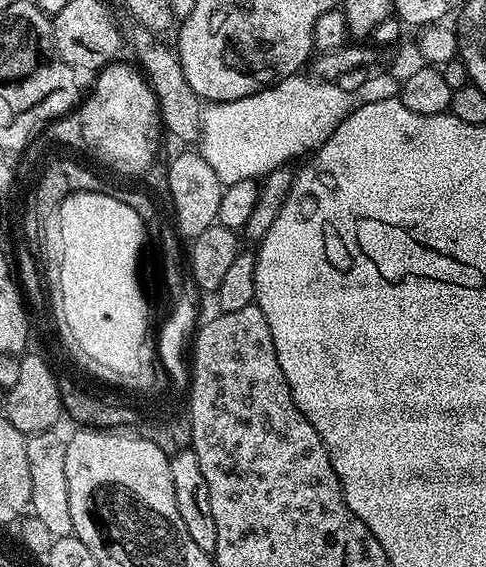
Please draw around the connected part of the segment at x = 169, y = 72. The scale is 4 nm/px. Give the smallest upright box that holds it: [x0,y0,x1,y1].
[129,28,202,144]

